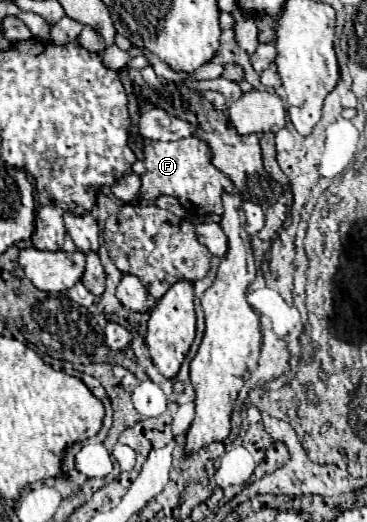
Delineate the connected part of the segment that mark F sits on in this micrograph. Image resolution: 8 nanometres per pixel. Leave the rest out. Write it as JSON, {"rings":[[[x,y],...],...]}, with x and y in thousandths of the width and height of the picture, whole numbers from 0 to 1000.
{"rings":[[[534,261],[518,264],[496,264],[480,272],[420,272],[420,268],[398,268],[392,272],[392,314],[398,314],[398,330],[387,333],[387,360],[381,372],[398,383],[425,383],[436,372],[458,372],[485,379],[485,387],[523,410],[605,410],[605,368],[638,368],[632,349],[621,345],[621,337],[610,330],[599,330],[572,307],[578,307],[578,291],[567,284],[567,276]]]}

